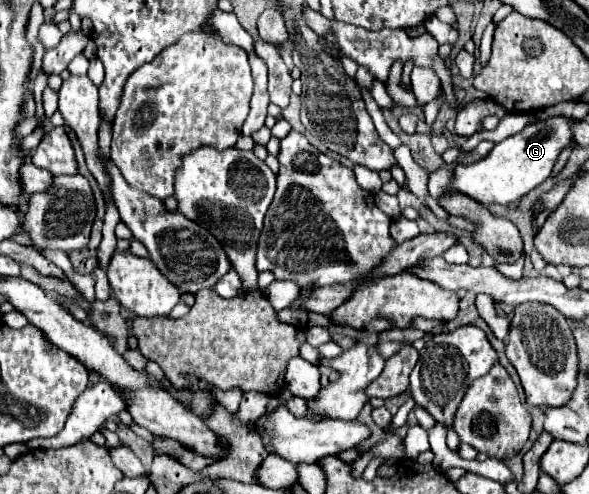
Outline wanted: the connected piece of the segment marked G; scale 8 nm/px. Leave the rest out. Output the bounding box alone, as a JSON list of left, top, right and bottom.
[451,116,573,204]

